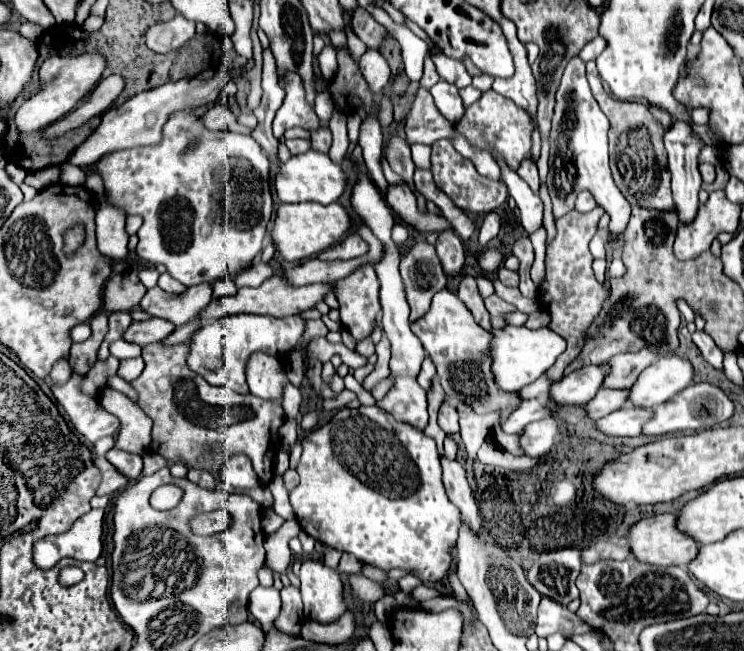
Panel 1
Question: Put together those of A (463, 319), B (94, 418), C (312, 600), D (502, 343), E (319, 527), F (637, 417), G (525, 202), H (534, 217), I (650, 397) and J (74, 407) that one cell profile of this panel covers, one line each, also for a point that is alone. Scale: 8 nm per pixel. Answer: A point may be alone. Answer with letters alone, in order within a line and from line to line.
A
B J
C
D
E
F
G H
I

